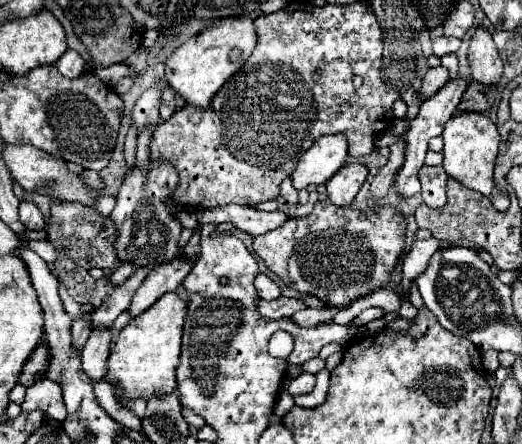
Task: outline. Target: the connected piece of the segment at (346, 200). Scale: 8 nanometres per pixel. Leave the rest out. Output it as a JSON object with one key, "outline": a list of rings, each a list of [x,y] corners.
{"outline":[[[351,163],[341,167],[329,181],[327,181],[327,195],[329,201],[337,207],[349,207],[365,183],[369,169],[361,163]]]}

